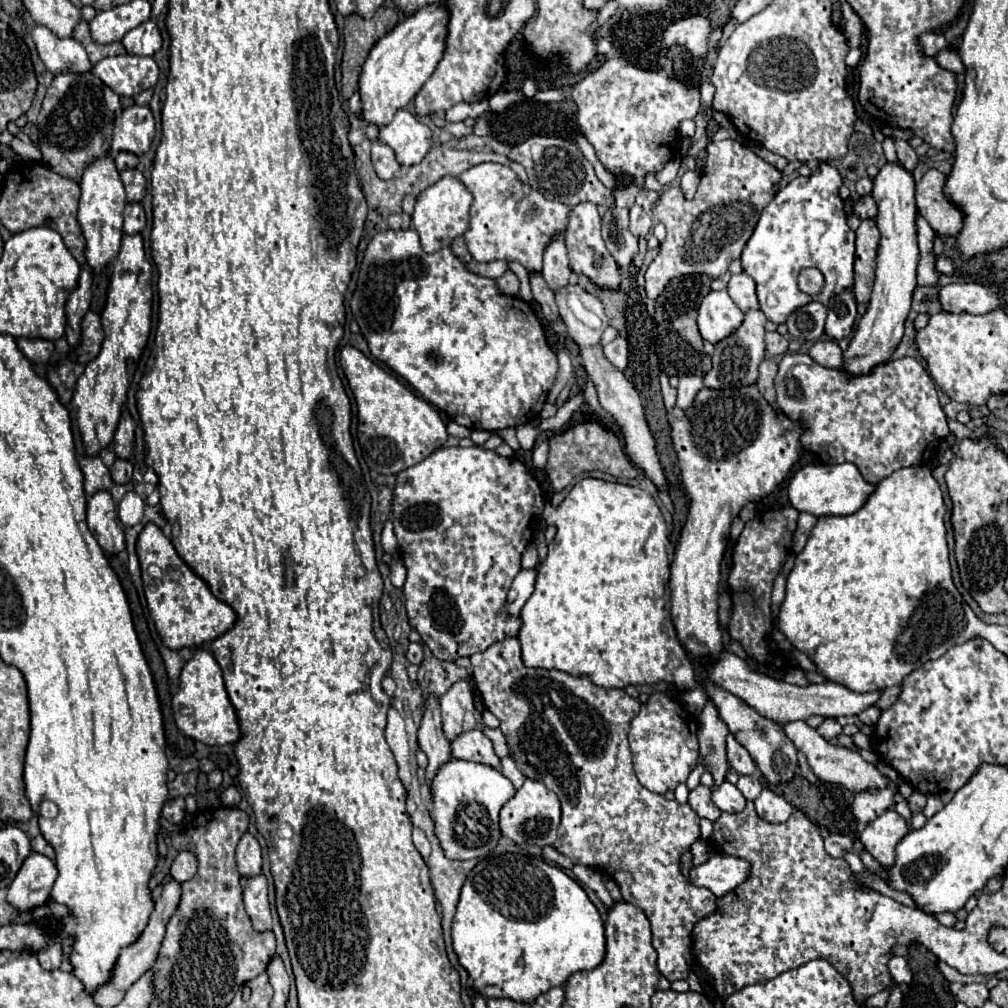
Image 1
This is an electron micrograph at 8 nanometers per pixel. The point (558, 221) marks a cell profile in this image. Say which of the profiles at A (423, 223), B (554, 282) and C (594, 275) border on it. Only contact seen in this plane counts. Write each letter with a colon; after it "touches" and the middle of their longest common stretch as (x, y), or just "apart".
A: touches (470, 205)
B: touches (545, 250)
C: touches (567, 221)

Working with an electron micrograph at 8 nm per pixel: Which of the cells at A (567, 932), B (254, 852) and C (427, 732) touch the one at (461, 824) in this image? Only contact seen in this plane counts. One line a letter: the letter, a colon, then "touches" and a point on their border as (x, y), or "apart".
A: touches (485, 855)
B: apart
C: touches (438, 770)

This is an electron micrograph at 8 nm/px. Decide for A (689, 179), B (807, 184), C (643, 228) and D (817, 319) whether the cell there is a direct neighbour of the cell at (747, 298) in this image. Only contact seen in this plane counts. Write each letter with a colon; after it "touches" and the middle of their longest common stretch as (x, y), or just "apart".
A: apart
B: touches (754, 286)
C: apart
D: apart

